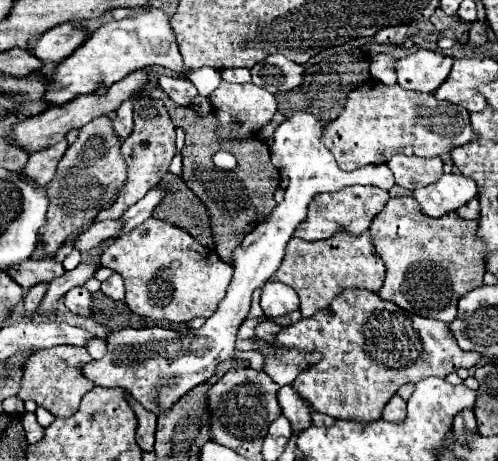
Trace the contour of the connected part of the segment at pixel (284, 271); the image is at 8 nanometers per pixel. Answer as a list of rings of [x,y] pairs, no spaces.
[[[346,230],[336,232],[330,240],[300,240],[292,238],[286,248],[286,256],[276,270],[276,276],[272,280],[280,280],[296,290],[300,296],[300,308],[302,316],[308,318],[316,310],[326,308],[334,296],[340,294],[344,288],[366,288],[372,292],[378,292],[384,284],[384,262],[376,254],[376,248],[372,244],[370,230],[362,232],[360,236],[350,234]]]

